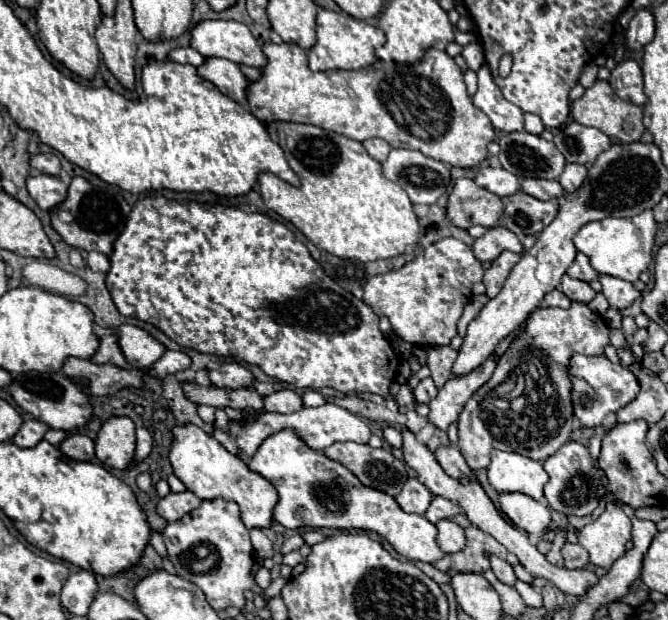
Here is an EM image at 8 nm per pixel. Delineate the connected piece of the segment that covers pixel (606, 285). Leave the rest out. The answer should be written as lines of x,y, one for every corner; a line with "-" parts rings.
599,275
599,281
603,285
603,295
607,297
609,305
615,309
627,309
641,293
633,287
633,283
611,277
611,275

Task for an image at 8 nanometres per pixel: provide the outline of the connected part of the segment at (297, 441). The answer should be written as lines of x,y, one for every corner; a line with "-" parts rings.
293,429
267,437
249,461
249,469
263,475
277,489
279,503
273,517
287,529
303,525
313,529
365,529
379,533
407,559
435,563
445,555
437,545
437,527
433,523
423,515
405,513
391,495
365,487
345,465
305,445

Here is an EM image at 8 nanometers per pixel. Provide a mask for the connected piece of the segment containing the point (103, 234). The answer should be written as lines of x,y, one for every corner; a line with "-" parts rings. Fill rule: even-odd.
73,177
67,199
57,209
51,211
51,223
57,229
57,233
65,239
65,243
69,243
71,247
111,255
113,243
125,229
131,209
133,207
125,201
117,187
95,187
83,177

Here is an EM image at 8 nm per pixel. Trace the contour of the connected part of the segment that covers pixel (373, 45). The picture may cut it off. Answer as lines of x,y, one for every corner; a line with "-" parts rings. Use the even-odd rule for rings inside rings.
319,9
317,13
317,43
307,51
311,71
329,69
363,69
369,67
377,57
375,49
385,43
381,29
355,19
347,13
335,13
329,9

